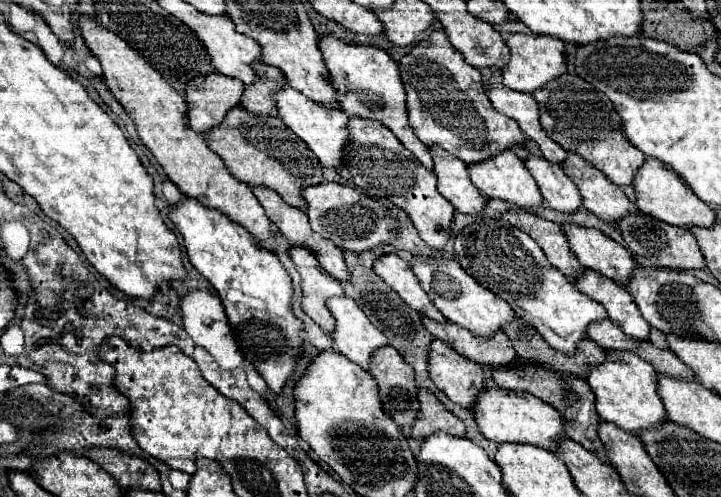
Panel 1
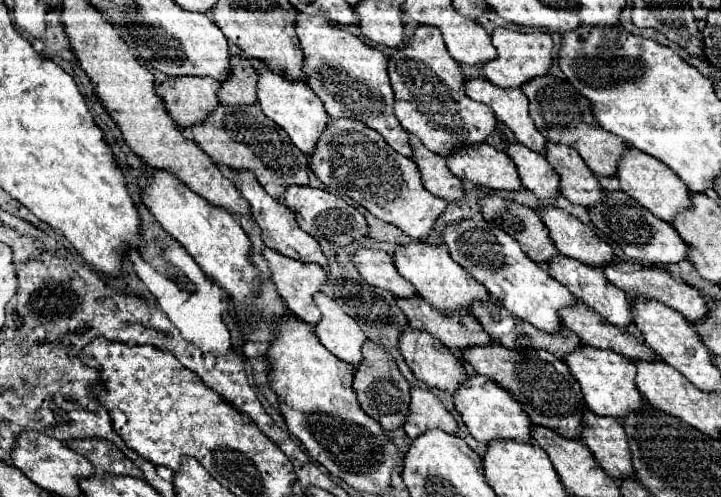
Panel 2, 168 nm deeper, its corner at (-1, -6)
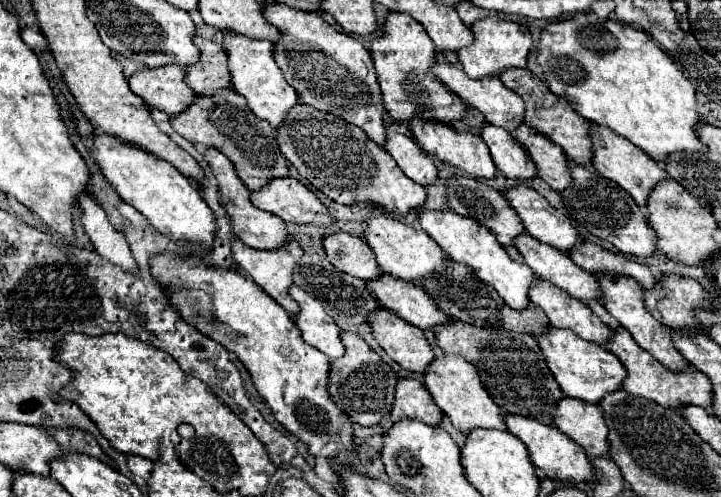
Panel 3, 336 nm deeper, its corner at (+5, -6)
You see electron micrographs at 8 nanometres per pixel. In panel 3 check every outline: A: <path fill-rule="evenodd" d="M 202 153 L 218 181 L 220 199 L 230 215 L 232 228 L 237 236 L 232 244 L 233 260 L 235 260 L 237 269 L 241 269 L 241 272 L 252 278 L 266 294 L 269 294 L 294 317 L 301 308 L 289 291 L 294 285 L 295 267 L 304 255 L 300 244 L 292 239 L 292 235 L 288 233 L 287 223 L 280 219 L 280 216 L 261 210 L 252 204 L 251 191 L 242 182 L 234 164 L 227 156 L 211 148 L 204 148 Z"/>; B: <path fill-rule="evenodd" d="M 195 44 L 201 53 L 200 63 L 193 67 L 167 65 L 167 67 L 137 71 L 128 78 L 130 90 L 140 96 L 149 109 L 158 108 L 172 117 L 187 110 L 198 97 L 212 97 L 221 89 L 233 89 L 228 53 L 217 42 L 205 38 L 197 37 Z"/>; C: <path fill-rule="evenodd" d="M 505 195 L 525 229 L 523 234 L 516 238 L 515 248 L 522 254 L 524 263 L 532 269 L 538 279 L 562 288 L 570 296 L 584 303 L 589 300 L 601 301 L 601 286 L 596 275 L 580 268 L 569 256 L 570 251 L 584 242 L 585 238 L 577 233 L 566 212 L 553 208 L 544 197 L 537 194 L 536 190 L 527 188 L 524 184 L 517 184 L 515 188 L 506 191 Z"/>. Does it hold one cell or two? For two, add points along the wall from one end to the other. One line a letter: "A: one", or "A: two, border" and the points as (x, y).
A: two, border (237, 239), (256, 249), (274, 249), (292, 240)
B: two, border (185, 67), (185, 82), (199, 96)
C: two, border (525, 230), (539, 241), (548, 243), (568, 254)

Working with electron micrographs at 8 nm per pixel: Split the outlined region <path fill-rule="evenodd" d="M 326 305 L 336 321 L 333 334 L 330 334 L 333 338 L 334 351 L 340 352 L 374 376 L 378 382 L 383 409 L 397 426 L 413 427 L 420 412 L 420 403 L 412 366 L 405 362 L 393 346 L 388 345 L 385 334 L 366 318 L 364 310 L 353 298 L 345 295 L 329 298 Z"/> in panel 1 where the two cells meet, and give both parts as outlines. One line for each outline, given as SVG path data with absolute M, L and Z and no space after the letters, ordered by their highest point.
M345 295L329 298L326 305L336 321L333 334L330 334L334 351L369 371L372 354L388 345L385 334L366 318L364 310L353 298Z
M382 346L372 354L369 372L378 382L380 397L385 413L397 426L413 427L420 412L418 388L415 383L413 368L401 357L393 346Z

